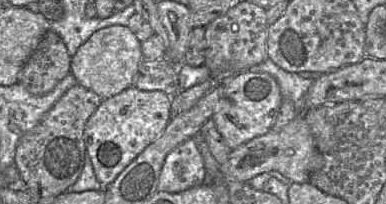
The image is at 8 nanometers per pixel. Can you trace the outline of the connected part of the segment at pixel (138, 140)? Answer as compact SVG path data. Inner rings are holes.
M134 85L102 100L85 124L84 142L95 176L102 187L111 184L165 129L171 117L171 97L160 90L142 91Z

